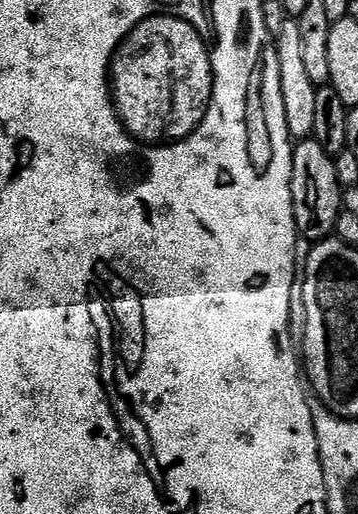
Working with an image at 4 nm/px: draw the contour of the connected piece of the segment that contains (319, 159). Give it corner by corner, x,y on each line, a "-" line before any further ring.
308,137
294,144
291,152
291,200
293,201
293,217
295,230
310,241
326,239
334,232
335,222
341,214
341,188
335,172
335,161
325,153
325,149
314,137

